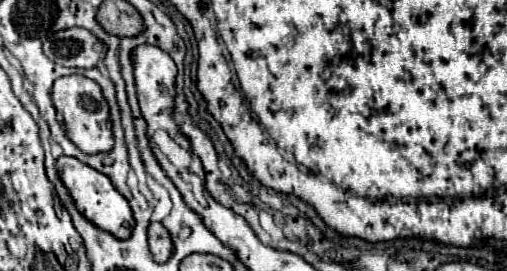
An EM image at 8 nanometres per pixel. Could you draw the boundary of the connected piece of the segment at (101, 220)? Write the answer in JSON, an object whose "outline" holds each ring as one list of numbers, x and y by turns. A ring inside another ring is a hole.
{"outline":[[66,155,56,159,56,169,60,173,60,179,68,187,68,191,72,193,72,197,76,201,76,207,80,209,80,213,84,213,84,217,88,221,92,221,96,227,112,233,118,239,128,239,130,237,130,233,132,233,132,229,136,225,132,209,130,209,130,203,112,185,112,181,104,173,92,169,90,165,84,165,82,161,78,161,74,157,66,157]]}

